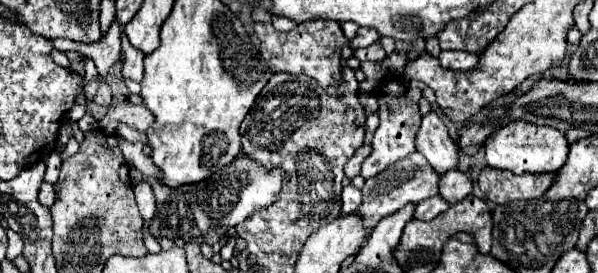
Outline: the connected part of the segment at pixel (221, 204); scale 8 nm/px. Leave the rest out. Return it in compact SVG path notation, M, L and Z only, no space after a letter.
M240 154L232 164L204 182L184 184L178 188L154 184L156 216L150 220L148 232L158 238L172 238L184 242L216 244L226 230L250 218L256 210L272 206L284 186L284 170L280 166L266 168L254 158Z

